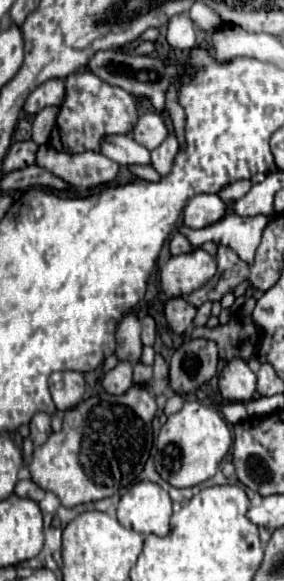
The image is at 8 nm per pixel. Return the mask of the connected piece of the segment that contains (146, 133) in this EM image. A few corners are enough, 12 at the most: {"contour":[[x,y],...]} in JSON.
{"contour":[[142,113],[130,135],[152,151],[168,137],[158,113]]}

